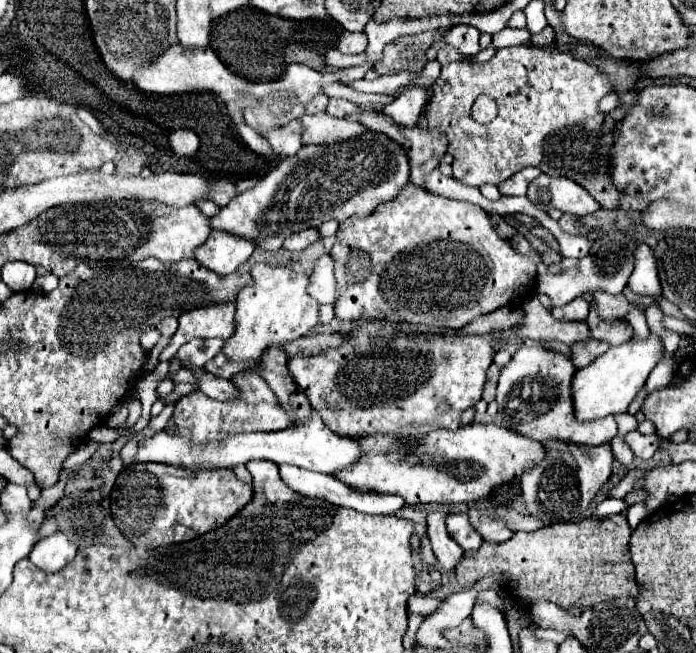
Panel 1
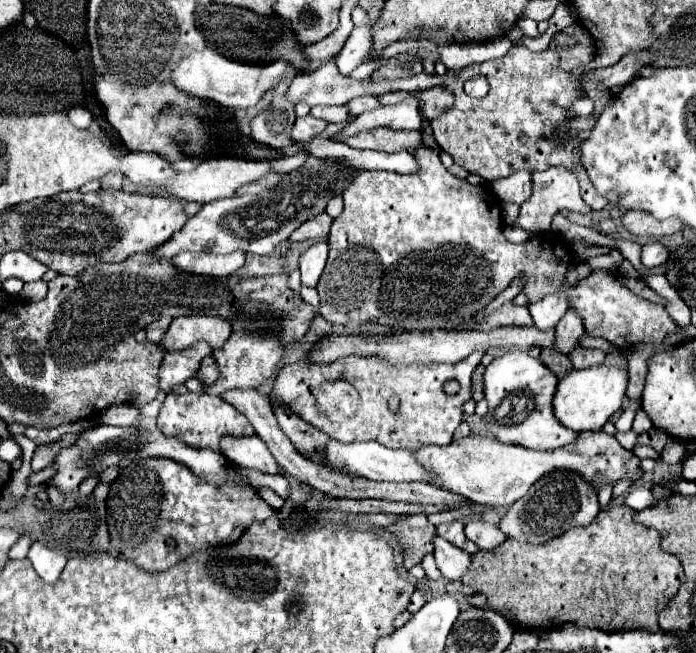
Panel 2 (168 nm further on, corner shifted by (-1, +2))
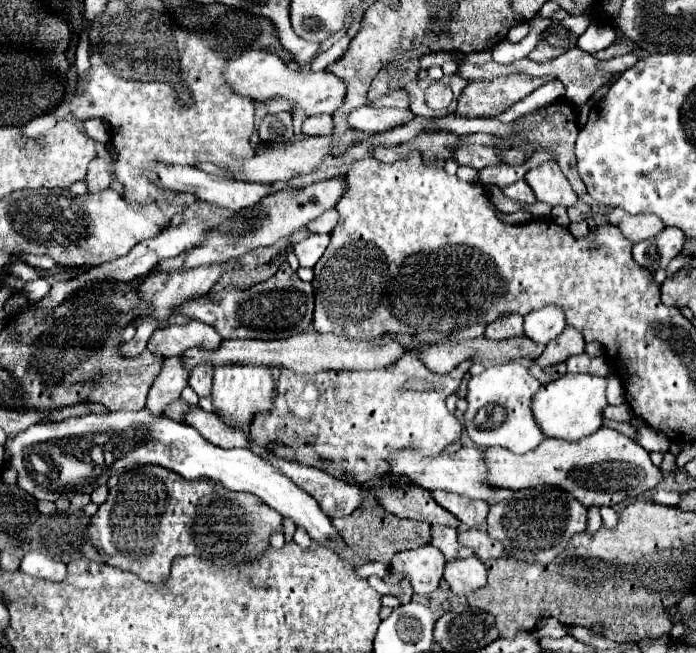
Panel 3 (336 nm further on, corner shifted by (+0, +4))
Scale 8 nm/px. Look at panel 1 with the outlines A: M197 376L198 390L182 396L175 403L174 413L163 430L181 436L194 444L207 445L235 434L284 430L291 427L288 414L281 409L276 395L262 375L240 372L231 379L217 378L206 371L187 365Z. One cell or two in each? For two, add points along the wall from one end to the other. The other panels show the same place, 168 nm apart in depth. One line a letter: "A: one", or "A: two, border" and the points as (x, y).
A: two, border (231, 379), (239, 390), (239, 396), (234, 400), (220, 401), (213, 399), (199, 389)

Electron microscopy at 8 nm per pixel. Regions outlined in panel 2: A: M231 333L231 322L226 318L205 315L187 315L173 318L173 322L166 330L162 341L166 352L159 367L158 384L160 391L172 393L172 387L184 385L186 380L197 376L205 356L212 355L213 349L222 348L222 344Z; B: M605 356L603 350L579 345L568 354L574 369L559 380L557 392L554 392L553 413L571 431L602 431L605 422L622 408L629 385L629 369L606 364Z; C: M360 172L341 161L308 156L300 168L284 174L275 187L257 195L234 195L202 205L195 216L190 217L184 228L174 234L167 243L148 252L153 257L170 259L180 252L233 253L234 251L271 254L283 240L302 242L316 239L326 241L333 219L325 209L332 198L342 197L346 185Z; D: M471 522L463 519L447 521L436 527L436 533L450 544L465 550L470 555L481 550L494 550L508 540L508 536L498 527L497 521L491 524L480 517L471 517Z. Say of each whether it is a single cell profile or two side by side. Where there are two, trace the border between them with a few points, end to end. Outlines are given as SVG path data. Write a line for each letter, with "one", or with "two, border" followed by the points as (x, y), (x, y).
A: two, border (212, 349), (200, 340), (180, 350), (166, 351)
B: two, border (604, 361), (588, 367), (574, 369)
C: two, border (324, 212), (307, 219), (289, 237)
D: two, border (465, 520), (464, 535), (480, 548)

